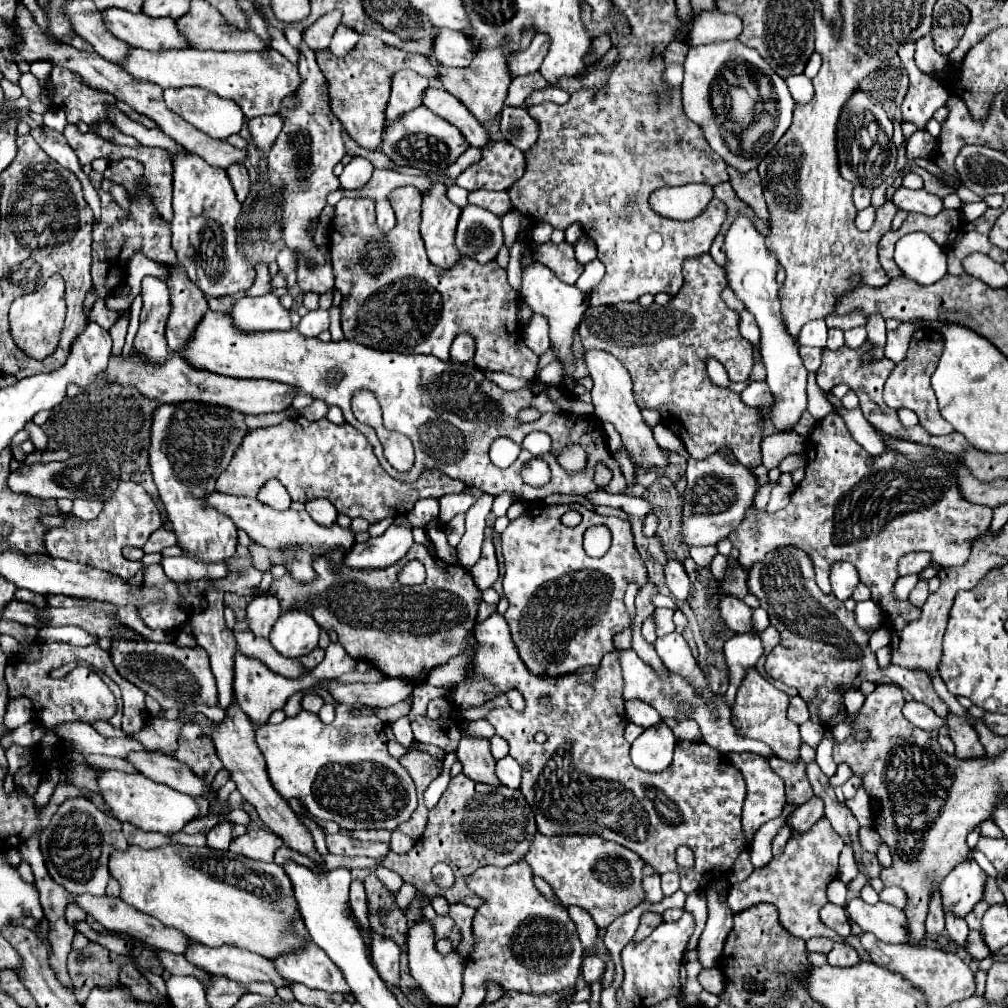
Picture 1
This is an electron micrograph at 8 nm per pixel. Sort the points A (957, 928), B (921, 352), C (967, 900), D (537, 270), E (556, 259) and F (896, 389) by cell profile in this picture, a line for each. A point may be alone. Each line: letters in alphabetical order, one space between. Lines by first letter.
A
B F
C
D
E

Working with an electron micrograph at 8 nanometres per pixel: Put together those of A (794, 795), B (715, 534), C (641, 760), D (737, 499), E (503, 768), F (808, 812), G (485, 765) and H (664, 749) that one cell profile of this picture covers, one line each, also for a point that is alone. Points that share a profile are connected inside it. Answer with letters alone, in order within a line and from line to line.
A
B D
C H
E
F
G

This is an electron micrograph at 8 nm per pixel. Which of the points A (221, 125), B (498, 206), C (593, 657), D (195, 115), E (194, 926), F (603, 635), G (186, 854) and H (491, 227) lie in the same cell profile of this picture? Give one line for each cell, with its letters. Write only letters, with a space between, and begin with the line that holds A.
A D
B
C F
E G
H

